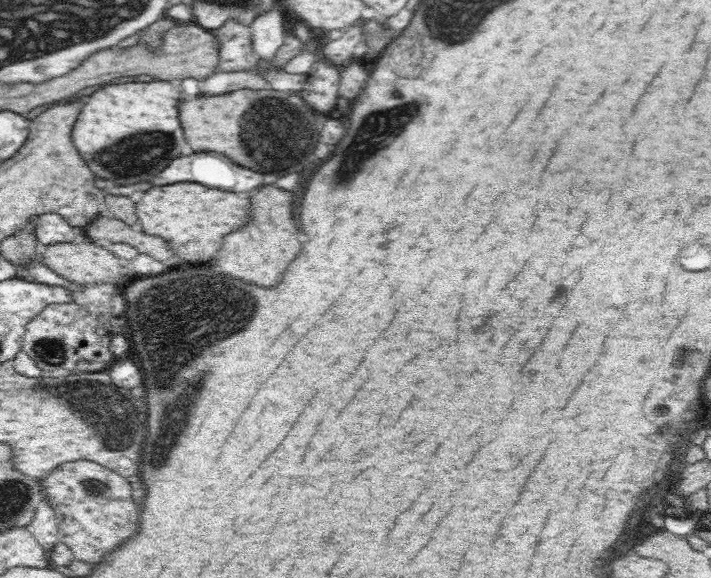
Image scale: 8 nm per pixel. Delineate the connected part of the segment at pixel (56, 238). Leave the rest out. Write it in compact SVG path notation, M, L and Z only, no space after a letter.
M54 213L40 215L34 221L34 236L40 249L62 242L77 242L83 237L73 232L73 225L68 224L62 216Z

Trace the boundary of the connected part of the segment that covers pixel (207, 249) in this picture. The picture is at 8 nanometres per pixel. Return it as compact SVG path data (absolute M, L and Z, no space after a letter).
M170 184L162 188L148 188L136 204L136 212L146 234L170 240L172 248L182 260L204 262L210 260L216 250L220 250L226 234L232 234L250 222L252 206L250 198L236 192L210 190L202 188L200 184Z

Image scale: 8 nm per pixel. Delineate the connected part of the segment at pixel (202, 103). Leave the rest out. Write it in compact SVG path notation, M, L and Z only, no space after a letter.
M276 89L266 90L236 90L221 96L200 96L196 100L184 100L178 102L180 122L184 128L184 136L194 152L220 152L234 160L234 164L240 164L244 168L250 168L260 174L274 174L283 177L286 174L302 172L308 166L308 158L312 154L312 148L318 142L318 130L316 130L316 112L314 108L304 104L305 100L300 95L280 92Z

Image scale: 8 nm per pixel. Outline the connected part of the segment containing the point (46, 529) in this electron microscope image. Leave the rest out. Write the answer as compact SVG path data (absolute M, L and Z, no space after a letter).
M48 498L37 504L32 522L25 529L39 542L46 552L51 552L58 542L57 518Z

